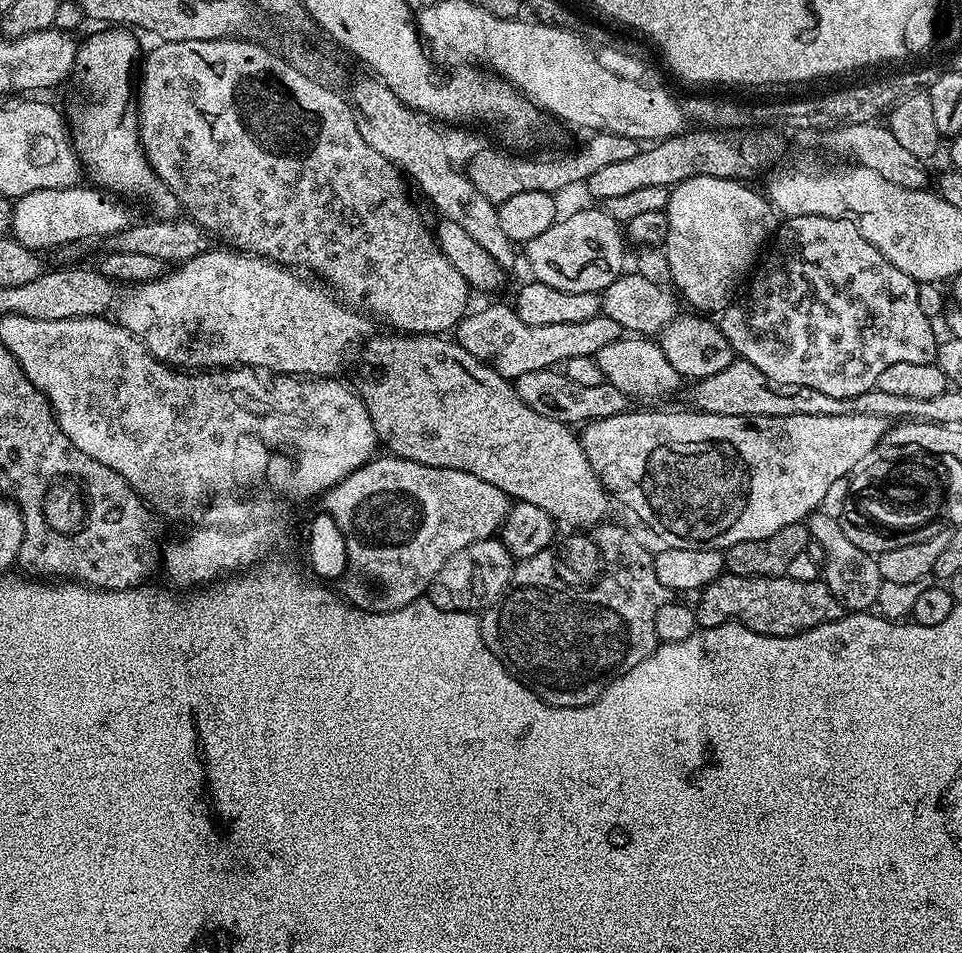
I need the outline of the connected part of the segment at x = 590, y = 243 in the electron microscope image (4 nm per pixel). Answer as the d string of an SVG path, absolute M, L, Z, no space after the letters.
M591 206L570 218L556 219L548 230L523 245L522 256L528 259L533 280L546 282L554 290L599 294L625 271L624 244L626 236L621 221L610 218L603 207Z

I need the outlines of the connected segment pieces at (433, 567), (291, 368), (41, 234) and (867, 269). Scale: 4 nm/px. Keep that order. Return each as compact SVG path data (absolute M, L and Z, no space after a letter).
M391 454L377 455L354 470L354 474L342 478L342 482L323 493L323 500L323 510L329 511L336 521L340 520L340 528L344 528L344 536L348 536L348 552L352 552L352 560L356 560L364 572L372 572L372 576L384 580L380 612L396 612L402 606L410 606L410 602L421 599L452 555L462 547L499 533L510 507L506 493L474 474L422 466Z
M239 250L224 251L228 252L203 252L173 267L159 280L129 287L129 292L125 296L123 293L119 305L118 323L138 337L150 354L164 364L181 370L243 366L263 368L265 372L280 372L284 376L339 377L348 351L369 335L368 324L364 321L367 319L357 309L333 295L327 287L311 279L308 281L295 276L300 274L291 267L278 264L266 256L253 256Z
M96 186L84 187L34 190L19 197L12 205L11 235L30 251L44 254L47 248L60 248L63 244L72 244L75 240L92 240L95 236L107 238L130 227L134 217L120 201L123 199Z
M825 216L787 217L771 237L770 247L762 263L755 269L751 280L747 285L748 293L745 296L743 293L719 313L718 323L722 334L726 334L733 353L739 359L758 366L758 370L762 370L766 378L774 378L774 382L790 382L790 386L810 386L814 390L822 390L822 394L830 394L833 398L854 398L854 394L866 394L876 387L878 374L882 374L882 370L895 366L898 362L922 362L923 364L936 362L938 335L936 336L935 330L932 329L933 321L926 314L922 314L922 305L918 302L920 284L914 278L910 278L910 274L902 274L898 266L886 262L883 254L874 250L874 246L870 246L866 238L862 238L862 230L858 230L854 222Z

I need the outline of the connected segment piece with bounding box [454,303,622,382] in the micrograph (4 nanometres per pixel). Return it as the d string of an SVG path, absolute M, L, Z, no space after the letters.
M488 304L478 312L469 311L454 329L454 339L474 358L493 366L506 380L515 382L522 374L563 366L570 358L586 358L598 354L602 346L621 339L622 330L614 318L606 315L586 318L586 322L562 322L551 326L526 326L518 318L515 307Z

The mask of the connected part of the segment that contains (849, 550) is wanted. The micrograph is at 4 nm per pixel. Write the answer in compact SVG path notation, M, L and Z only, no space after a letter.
M813 512L806 523L809 537L819 542L824 551L822 579L830 594L834 594L836 601L844 605L849 613L868 612L878 598L878 586L881 581L876 556L866 550L858 550L852 538L844 533L843 523L830 518L825 512Z

